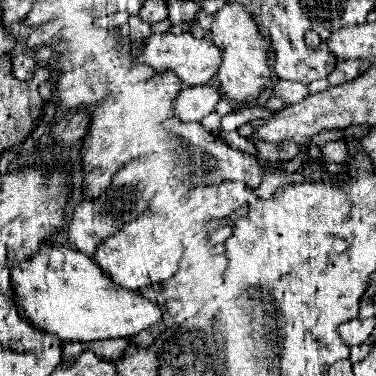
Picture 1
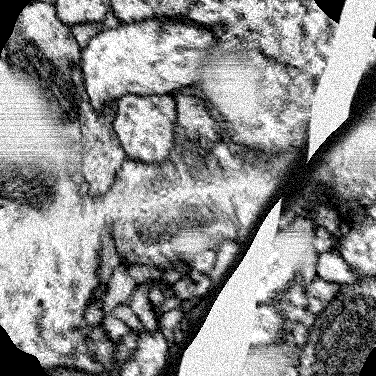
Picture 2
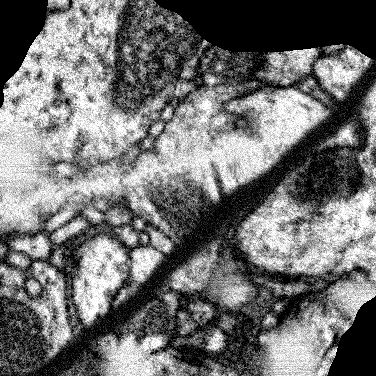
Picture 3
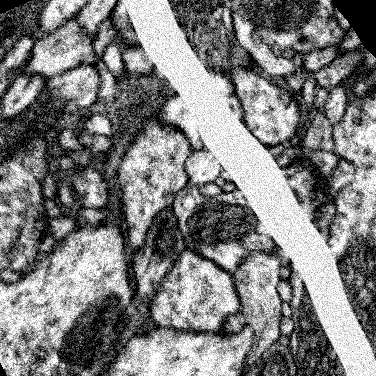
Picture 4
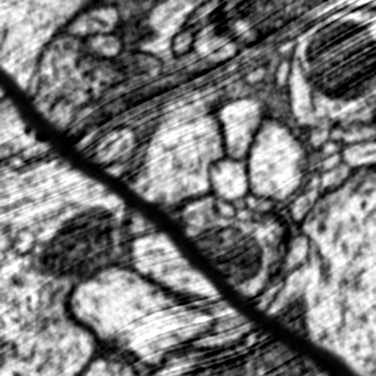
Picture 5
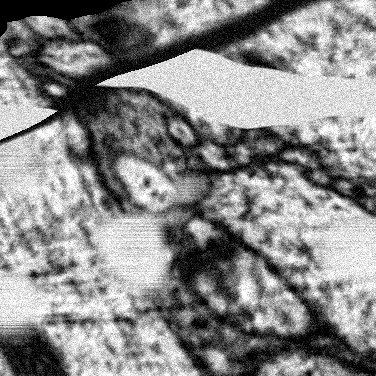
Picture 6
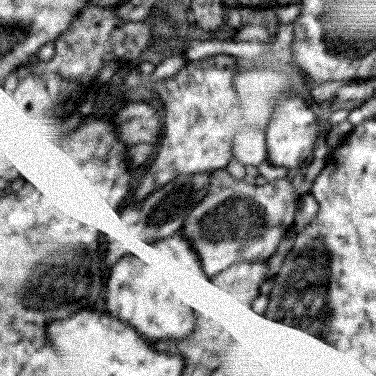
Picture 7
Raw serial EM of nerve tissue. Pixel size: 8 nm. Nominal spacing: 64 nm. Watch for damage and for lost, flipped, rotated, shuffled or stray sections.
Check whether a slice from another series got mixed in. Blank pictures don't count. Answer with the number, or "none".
6

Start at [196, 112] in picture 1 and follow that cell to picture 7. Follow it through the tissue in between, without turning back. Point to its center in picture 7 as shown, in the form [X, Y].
[249, 147]

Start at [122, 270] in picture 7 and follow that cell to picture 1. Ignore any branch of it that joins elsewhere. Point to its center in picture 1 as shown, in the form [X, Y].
[144, 256]

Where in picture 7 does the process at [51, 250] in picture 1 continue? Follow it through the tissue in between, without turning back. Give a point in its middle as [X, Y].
[108, 361]

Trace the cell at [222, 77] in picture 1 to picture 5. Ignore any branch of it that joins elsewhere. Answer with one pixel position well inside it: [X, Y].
[276, 167]

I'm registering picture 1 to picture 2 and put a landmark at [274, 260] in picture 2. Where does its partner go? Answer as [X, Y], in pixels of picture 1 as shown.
[177, 49]

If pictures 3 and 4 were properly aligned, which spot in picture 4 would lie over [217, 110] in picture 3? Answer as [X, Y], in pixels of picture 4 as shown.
[248, 329]

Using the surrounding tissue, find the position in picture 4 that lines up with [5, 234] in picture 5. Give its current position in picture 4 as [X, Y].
[22, 348]

